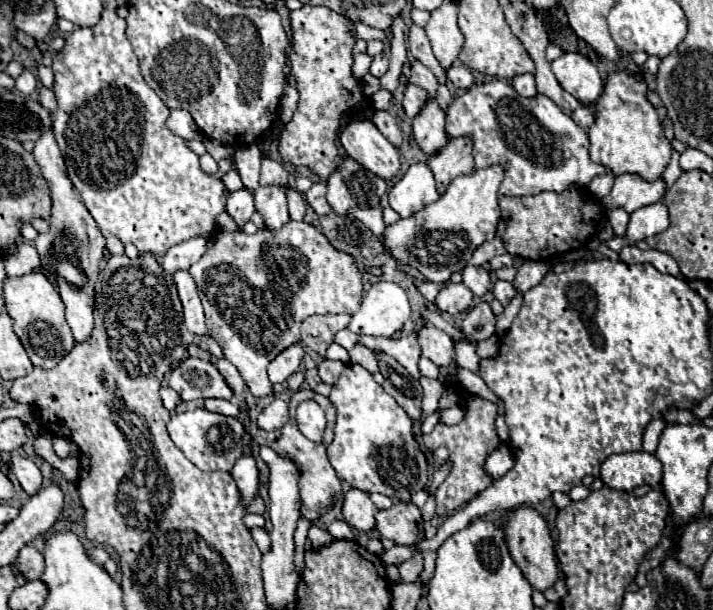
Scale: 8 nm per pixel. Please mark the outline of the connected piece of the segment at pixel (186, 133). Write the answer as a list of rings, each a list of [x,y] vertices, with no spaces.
[[[171,110],[167,126],[173,134],[177,134],[185,140],[201,140],[203,138],[203,134],[197,132],[199,128],[187,110]]]

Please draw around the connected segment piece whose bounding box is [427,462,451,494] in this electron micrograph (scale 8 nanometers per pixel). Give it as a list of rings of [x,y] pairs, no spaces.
[[[445,462],[445,464],[443,464],[439,470],[435,470],[435,472],[433,472],[433,480],[431,480],[429,488],[427,488],[427,492],[429,492],[429,494],[433,494],[433,492],[437,490],[437,486],[439,486],[439,484],[445,480],[449,466],[451,466],[451,464],[449,464],[449,462]]]

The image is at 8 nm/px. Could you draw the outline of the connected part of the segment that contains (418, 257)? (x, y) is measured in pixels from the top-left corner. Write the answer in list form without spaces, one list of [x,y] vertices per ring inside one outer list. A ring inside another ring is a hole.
[[[493,164],[465,176],[457,176],[441,198],[409,218],[399,218],[395,224],[385,226],[383,246],[401,264],[417,268],[431,282],[447,282],[453,272],[461,272],[471,254],[483,242],[495,238],[499,224],[497,190],[503,182],[505,168]]]

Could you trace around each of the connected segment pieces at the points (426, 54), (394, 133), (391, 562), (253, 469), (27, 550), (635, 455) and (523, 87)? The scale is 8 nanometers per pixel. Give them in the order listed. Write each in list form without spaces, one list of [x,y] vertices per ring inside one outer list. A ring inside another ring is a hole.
[[[411,26],[411,32],[409,32],[409,52],[415,60],[419,60],[421,64],[425,64],[441,84],[447,82],[447,74],[445,70],[441,68],[441,64],[437,62],[437,58],[433,56],[431,52],[431,44],[429,44],[429,38],[425,34],[423,28],[417,28],[417,26]]]
[[[379,110],[379,112],[375,112],[373,114],[373,124],[379,128],[379,132],[393,144],[393,146],[401,146],[401,142],[403,142],[403,132],[401,132],[401,128],[397,126],[397,122],[395,122],[395,118],[389,114],[389,112],[383,112],[383,110]]]
[[[393,546],[389,550],[383,550],[379,554],[379,558],[387,564],[387,566],[399,566],[403,560],[407,560],[413,554],[413,548],[407,546]]]
[[[241,456],[235,468],[231,470],[231,476],[237,482],[243,506],[249,506],[257,496],[257,464],[253,456]]]
[[[25,546],[25,548],[19,552],[15,564],[17,564],[19,572],[21,572],[27,580],[37,580],[37,578],[41,578],[43,570],[45,570],[45,560],[43,560],[41,552],[35,550],[33,546]]]
[[[625,452],[611,454],[601,464],[601,480],[605,486],[629,492],[637,486],[659,486],[663,466],[655,454],[649,452]]]
[[[521,74],[513,78],[513,88],[517,90],[519,96],[523,98],[533,98],[537,96],[537,88],[535,88],[535,78],[533,74]]]

